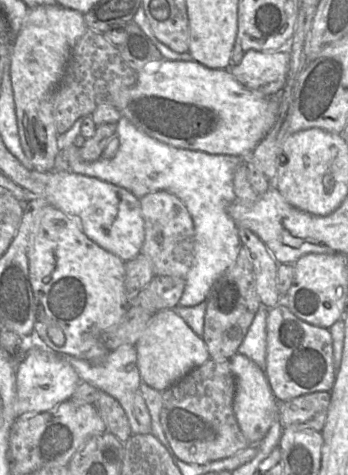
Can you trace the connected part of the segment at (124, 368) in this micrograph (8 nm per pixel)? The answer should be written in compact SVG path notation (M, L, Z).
M124 344L113 351L109 351L102 361L92 363L73 356L63 356L76 370L80 382L88 382L99 390L105 391L115 398L124 410L130 425L132 435L150 433L150 429L141 426L134 416L133 399L139 386L142 383L141 376L137 367L137 352L133 344Z

